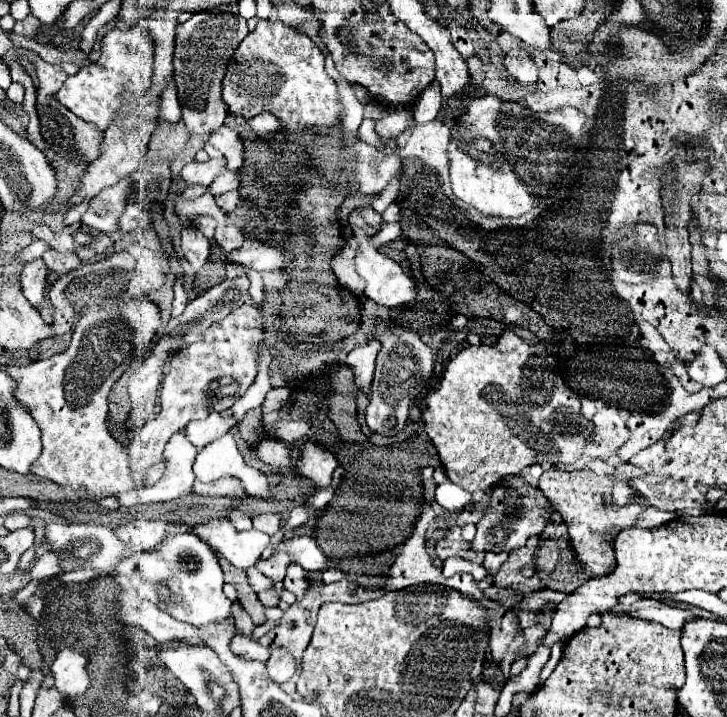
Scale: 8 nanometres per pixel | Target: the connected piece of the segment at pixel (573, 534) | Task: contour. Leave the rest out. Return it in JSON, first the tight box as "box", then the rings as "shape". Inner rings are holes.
{"box":[539,461,645,579],"shape":[[[593,461],[589,465],[589,469],[583,471],[573,471],[573,473],[565,473],[565,471],[545,471],[539,479],[539,489],[543,491],[543,495],[551,501],[551,505],[561,513],[567,531],[569,531],[569,551],[573,551],[573,565],[577,565],[579,573],[597,579],[597,577],[605,577],[611,575],[615,571],[615,551],[609,545],[609,541],[605,539],[605,535],[611,531],[611,527],[621,527],[621,529],[629,529],[635,527],[637,519],[641,517],[641,513],[645,511],[641,507],[639,501],[631,501],[623,507],[613,503],[613,481],[619,479],[623,483],[633,483],[633,479],[637,479],[641,473],[637,467],[629,465],[629,463],[621,463],[617,467],[607,465],[605,461]]]}

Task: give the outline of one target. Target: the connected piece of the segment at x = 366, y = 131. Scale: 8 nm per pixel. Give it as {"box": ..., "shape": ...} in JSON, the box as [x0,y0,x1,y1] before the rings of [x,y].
{"box":[359,119,379,145],"shape":[[[363,119],[361,127],[359,127],[359,139],[369,143],[369,145],[377,145],[379,139],[377,139],[377,133],[375,133],[375,121],[371,119]]]}

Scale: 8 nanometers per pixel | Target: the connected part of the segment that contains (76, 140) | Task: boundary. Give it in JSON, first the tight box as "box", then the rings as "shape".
{"box":[29,49,103,163],"shape":[[[29,49],[29,55],[31,59],[35,59],[35,65],[37,67],[37,77],[39,77],[39,85],[37,85],[37,115],[39,115],[39,121],[41,121],[41,135],[47,143],[51,143],[59,155],[63,155],[65,159],[69,161],[75,161],[75,163],[91,163],[99,153],[101,153],[101,139],[103,139],[103,133],[93,125],[93,123],[85,123],[81,117],[73,115],[67,107],[63,107],[55,93],[61,89],[61,85],[65,83],[67,75],[45,61],[45,67],[41,65],[41,57]]]}

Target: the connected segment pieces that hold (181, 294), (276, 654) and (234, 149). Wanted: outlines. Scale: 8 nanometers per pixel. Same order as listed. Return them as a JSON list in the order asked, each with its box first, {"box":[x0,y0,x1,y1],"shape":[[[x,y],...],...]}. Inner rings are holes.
[{"box":[171,276,188,317],"shape":[[[183,276],[177,279],[174,285],[174,301],[173,301],[173,308],[171,312],[172,317],[179,316],[182,311],[186,308],[186,305],[188,303],[188,296],[183,288]]]},{"box":[267,647,297,681],"shape":[[[279,647],[279,649],[273,649],[271,651],[271,657],[267,661],[267,671],[269,671],[269,677],[273,681],[281,681],[281,679],[289,679],[297,669],[297,661],[293,659],[291,651]]]},{"box":[209,125,243,171],"shape":[[[223,125],[221,129],[217,129],[209,137],[209,143],[213,147],[217,147],[227,157],[227,167],[231,171],[241,167],[241,163],[243,163],[243,139],[241,139],[241,135],[235,129]]]}]

